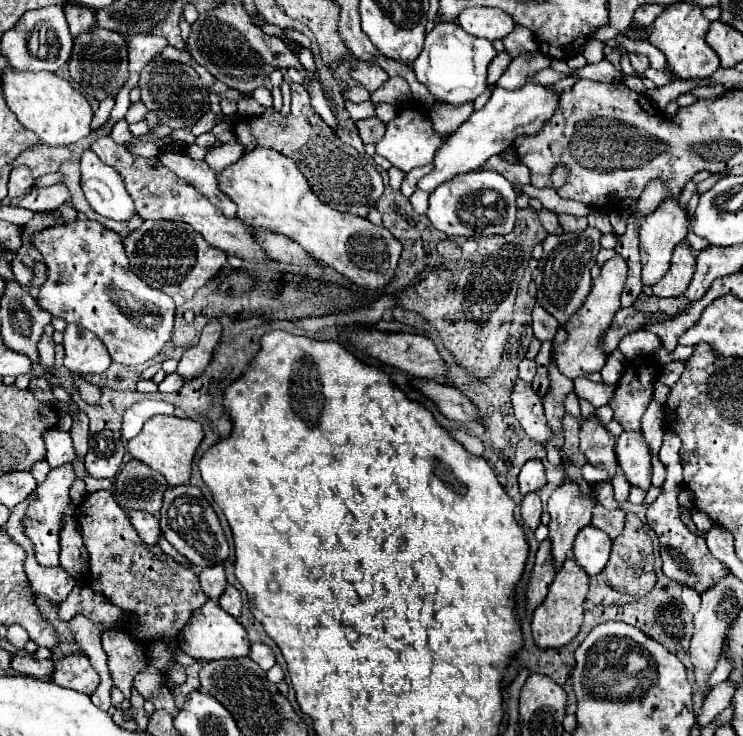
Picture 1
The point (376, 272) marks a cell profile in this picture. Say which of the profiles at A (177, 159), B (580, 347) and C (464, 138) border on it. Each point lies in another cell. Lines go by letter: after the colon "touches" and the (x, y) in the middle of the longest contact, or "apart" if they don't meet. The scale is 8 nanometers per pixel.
A: touches (226, 196)
B: apart
C: apart

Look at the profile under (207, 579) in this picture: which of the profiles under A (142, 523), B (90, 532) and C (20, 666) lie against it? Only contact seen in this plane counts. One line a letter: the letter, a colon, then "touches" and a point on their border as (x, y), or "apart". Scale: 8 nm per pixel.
A: apart
B: touches (200, 585)
C: apart

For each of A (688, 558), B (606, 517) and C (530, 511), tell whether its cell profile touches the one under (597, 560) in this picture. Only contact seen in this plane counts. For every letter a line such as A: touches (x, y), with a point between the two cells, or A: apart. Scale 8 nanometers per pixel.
A: apart
B: touches (601, 530)
C: apart

